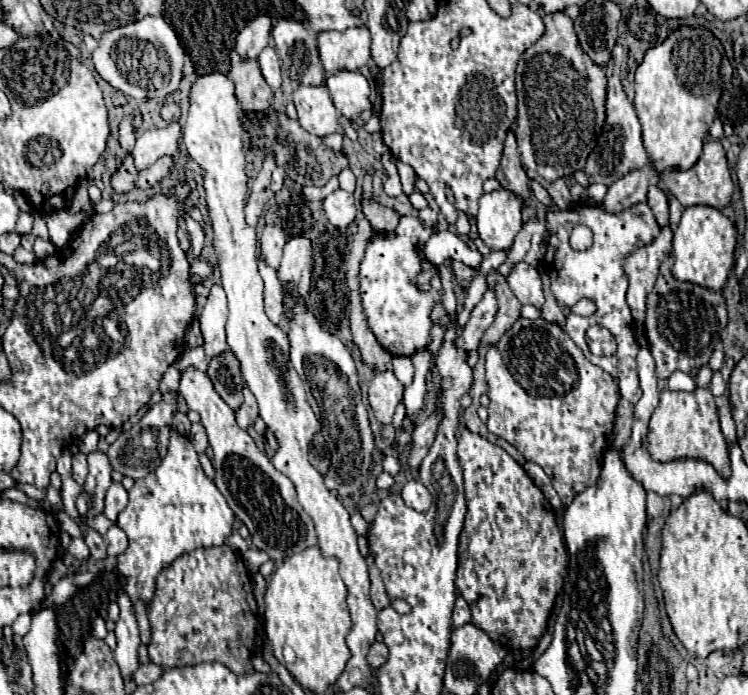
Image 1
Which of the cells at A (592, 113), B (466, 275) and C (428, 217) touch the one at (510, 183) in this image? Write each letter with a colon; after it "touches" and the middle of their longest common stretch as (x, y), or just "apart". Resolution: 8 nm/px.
A: touches (518, 156)
B: apart
C: apart

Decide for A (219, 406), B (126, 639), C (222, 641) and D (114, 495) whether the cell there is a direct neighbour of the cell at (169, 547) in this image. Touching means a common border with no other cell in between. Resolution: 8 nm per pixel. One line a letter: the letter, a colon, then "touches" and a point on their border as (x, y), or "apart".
A: touches (223, 497)
B: touches (128, 596)
C: touches (173, 561)
D: touches (123, 508)

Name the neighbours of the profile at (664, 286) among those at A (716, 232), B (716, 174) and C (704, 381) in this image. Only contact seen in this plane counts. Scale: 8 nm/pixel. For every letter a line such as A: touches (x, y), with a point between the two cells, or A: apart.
A: touches (688, 281)
B: apart
C: touches (699, 368)

